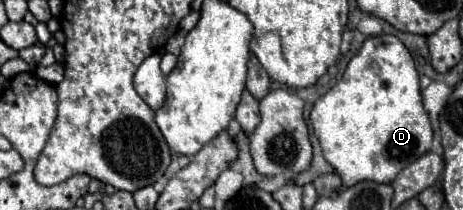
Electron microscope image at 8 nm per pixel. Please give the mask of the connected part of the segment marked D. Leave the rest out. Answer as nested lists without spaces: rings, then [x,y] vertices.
[[[393,34],[367,38],[361,50],[347,64],[343,78],[313,104],[311,124],[315,136],[321,142],[325,160],[335,168],[345,186],[353,186],[363,180],[389,184],[405,166],[409,166],[409,162],[415,162],[421,154],[429,152],[433,142],[433,128],[423,108],[419,74],[405,44]]]

